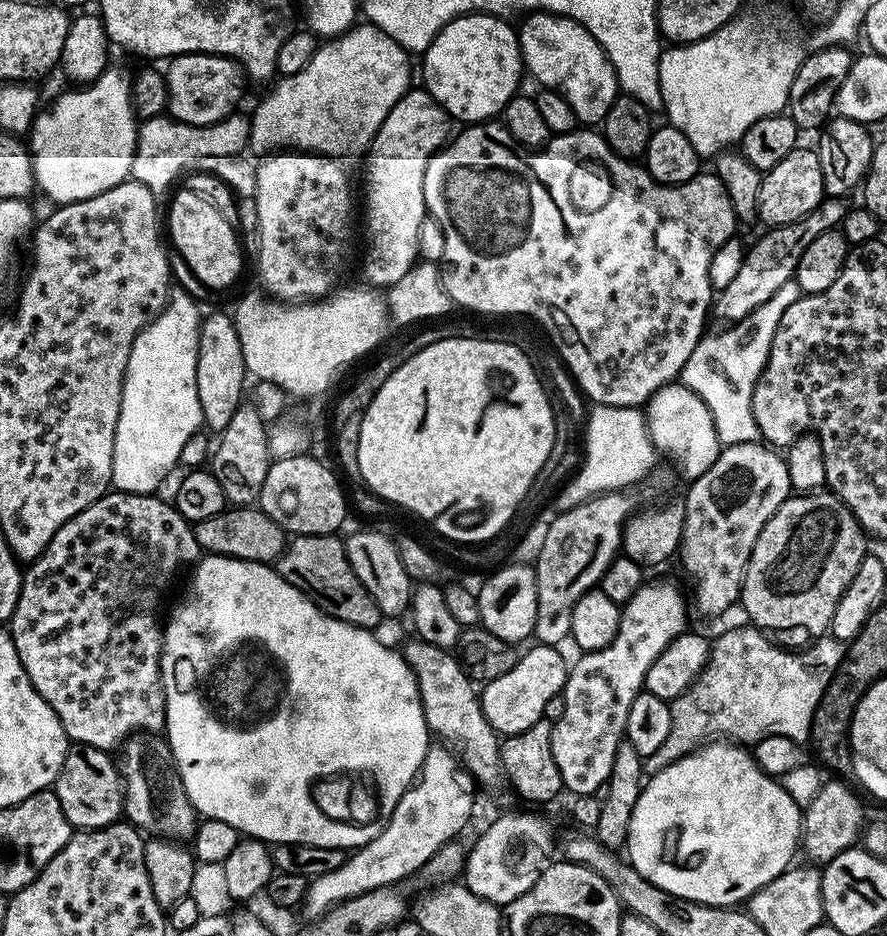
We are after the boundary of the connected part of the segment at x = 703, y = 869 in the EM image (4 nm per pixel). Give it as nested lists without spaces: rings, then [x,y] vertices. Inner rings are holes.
[[[705,742],[645,779],[630,818],[626,859],[646,882],[695,904],[731,908],[743,905],[755,889],[766,886],[793,863],[792,847],[802,840],[801,805],[786,794],[779,779],[767,776],[756,765],[755,755],[744,748],[736,742]]]

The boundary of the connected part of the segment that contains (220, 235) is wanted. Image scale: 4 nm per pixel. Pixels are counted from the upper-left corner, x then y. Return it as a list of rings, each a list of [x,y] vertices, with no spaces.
[[[181,190],[172,200],[166,212],[166,232],[172,235],[171,247],[180,251],[184,264],[208,288],[228,288],[240,276],[244,268],[244,256],[240,253],[237,229],[206,198]]]

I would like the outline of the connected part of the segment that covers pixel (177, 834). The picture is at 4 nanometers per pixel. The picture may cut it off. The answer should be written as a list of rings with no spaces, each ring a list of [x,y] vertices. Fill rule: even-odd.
[[[160,734],[129,736],[118,752],[118,767],[124,777],[124,812],[141,833],[173,842],[188,842],[196,834],[198,813],[182,786],[172,747]]]

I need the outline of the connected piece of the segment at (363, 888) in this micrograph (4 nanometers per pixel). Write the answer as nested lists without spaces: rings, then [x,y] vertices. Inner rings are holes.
[[[433,743],[415,784],[406,789],[394,806],[394,814],[390,822],[386,822],[382,834],[375,836],[369,844],[355,849],[338,869],[311,878],[302,903],[307,919],[317,920],[335,904],[358,894],[372,892],[387,884],[400,884],[407,876],[408,879],[415,877],[435,852],[453,843],[459,837],[456,835],[467,826],[472,816],[472,788],[474,781],[456,759],[455,752],[443,743]]]

